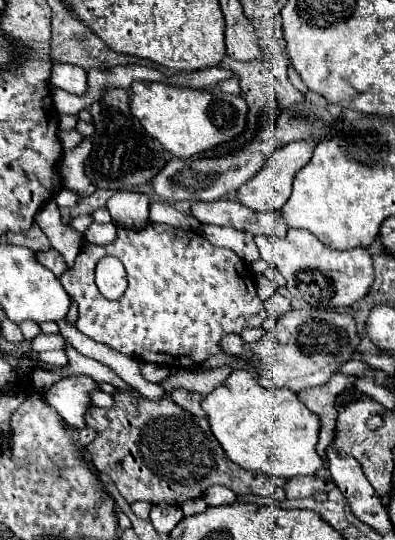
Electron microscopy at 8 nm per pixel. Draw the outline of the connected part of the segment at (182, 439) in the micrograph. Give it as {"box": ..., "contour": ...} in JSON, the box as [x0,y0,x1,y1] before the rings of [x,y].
{"box":[85,388,275,505],"contour":[[[117,388],[111,396],[115,400],[113,408],[89,406],[89,410],[85,414],[85,424],[97,432],[95,440],[85,446],[87,448],[85,452],[89,454],[91,464],[117,486],[119,494],[127,502],[145,500],[149,504],[167,502],[167,504],[181,505],[181,502],[185,502],[185,500],[199,498],[209,486],[215,486],[215,484],[227,486],[235,494],[269,496],[273,492],[275,484],[267,474],[249,472],[245,468],[239,468],[231,460],[227,464],[227,456],[225,456],[221,444],[215,440],[213,432],[209,430],[207,418],[193,416],[187,410],[179,408],[171,400],[169,394],[165,394],[161,400],[147,400],[137,390],[123,392]]]}

